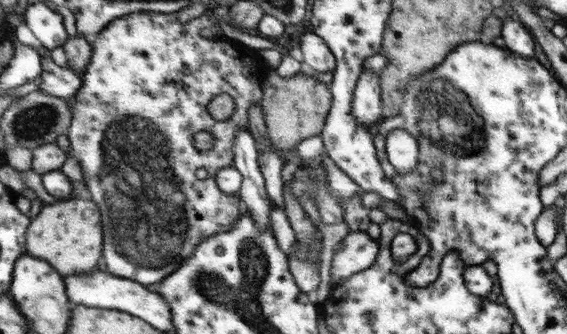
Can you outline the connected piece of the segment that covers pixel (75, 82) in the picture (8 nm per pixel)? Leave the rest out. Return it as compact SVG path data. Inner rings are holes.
M40 54L39 58L43 64L43 72L39 77L44 79L38 89L67 100L77 96L84 85L83 75L76 73L73 69L57 66L46 54Z

